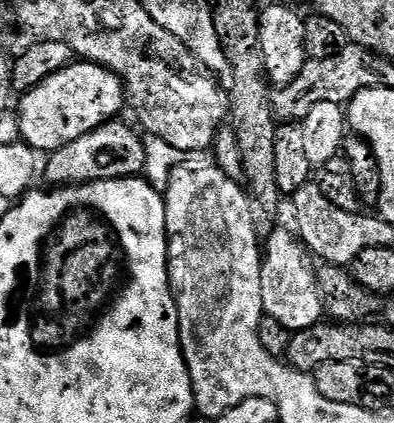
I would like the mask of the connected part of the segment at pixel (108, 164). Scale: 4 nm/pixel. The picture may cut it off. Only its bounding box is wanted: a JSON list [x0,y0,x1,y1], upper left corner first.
[43,118,147,187]

